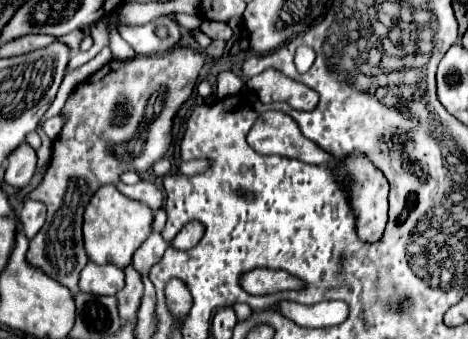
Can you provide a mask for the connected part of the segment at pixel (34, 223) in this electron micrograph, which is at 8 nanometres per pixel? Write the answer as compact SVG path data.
M27 198L17 216L19 216L19 222L23 226L25 236L31 240L41 230L41 226L45 224L45 206L41 202Z

